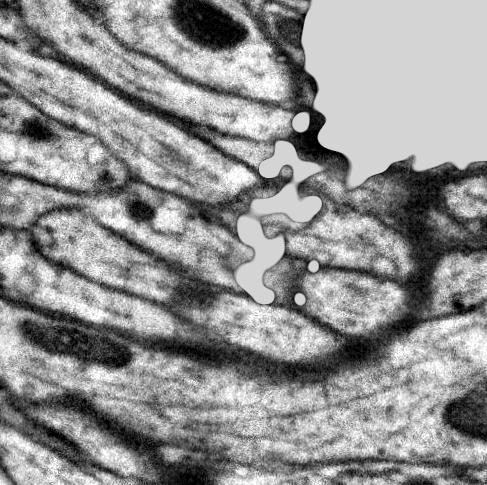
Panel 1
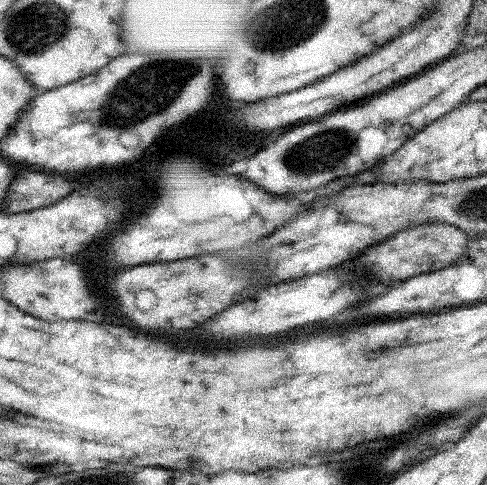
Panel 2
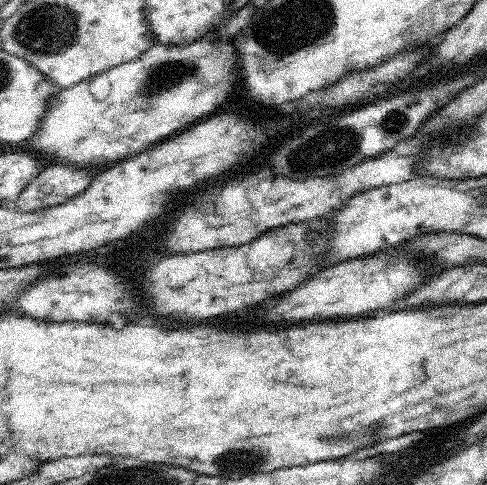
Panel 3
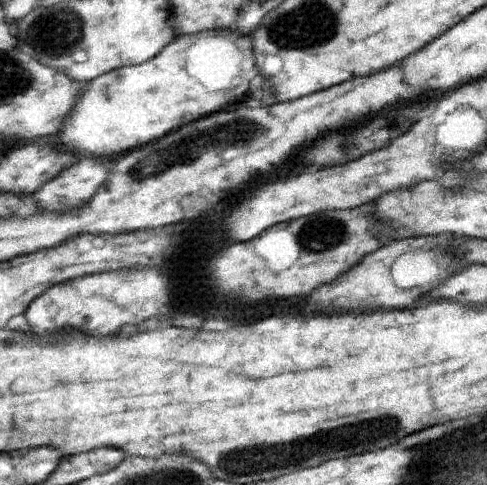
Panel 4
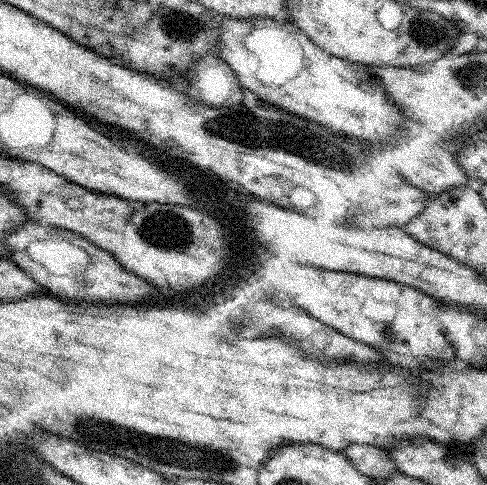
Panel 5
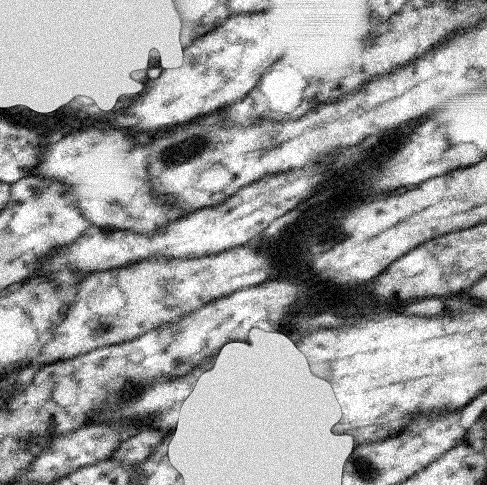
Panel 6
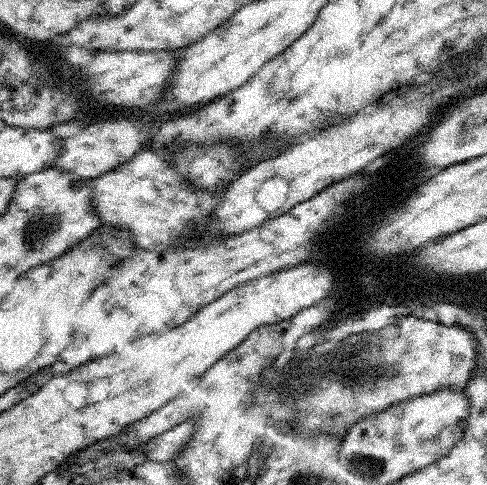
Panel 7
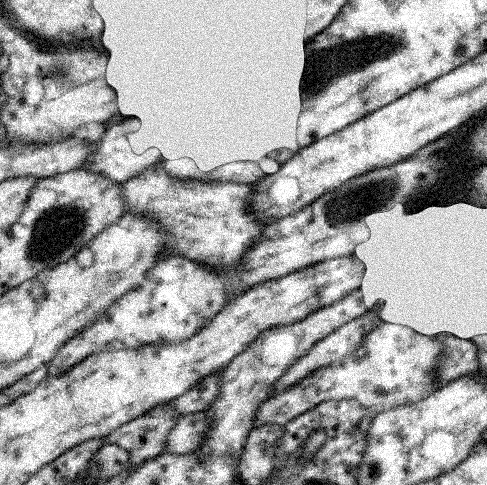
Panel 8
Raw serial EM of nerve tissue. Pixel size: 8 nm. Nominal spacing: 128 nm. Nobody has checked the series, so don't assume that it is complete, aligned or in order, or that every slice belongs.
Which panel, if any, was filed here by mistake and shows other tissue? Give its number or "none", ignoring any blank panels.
none

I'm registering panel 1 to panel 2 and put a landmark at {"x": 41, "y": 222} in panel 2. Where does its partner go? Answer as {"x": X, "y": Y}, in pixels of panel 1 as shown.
{"x": 445, "y": 222}

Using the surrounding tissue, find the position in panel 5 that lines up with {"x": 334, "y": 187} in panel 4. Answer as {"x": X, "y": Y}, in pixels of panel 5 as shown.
{"x": 158, "y": 183}

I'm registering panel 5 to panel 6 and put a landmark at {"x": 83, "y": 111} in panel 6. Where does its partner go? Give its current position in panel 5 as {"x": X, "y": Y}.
{"x": 409, "y": 108}

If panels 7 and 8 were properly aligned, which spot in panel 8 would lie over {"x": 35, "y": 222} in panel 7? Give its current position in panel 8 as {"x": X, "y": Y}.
{"x": 42, "y": 226}

